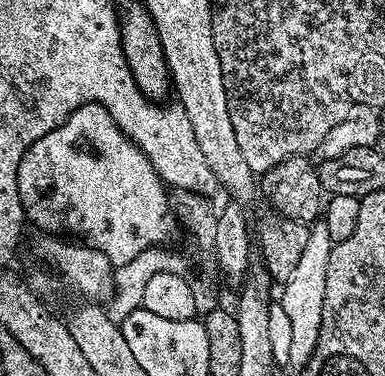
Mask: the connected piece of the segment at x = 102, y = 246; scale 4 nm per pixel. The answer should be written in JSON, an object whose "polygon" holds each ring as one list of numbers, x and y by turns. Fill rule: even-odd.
{"polygon":[[84,104,81,108,75,109,55,130,51,130,51,134,43,134,43,138,39,138,39,142,32,144,23,154,23,158,19,162,17,181,19,182,19,198,25,206,26,219,30,225,35,224,47,232,67,232,79,236,77,238,86,247,99,250,115,268,131,262,133,258,137,258,138,254,149,248,167,244,167,241,174,236,177,226,179,227,179,220,171,198,169,200,165,194,167,191,165,181,151,166,149,159,141,153,139,146,135,146,125,137,123,130,119,130,119,126,113,121,111,114,107,114,107,110,102,104]]}

